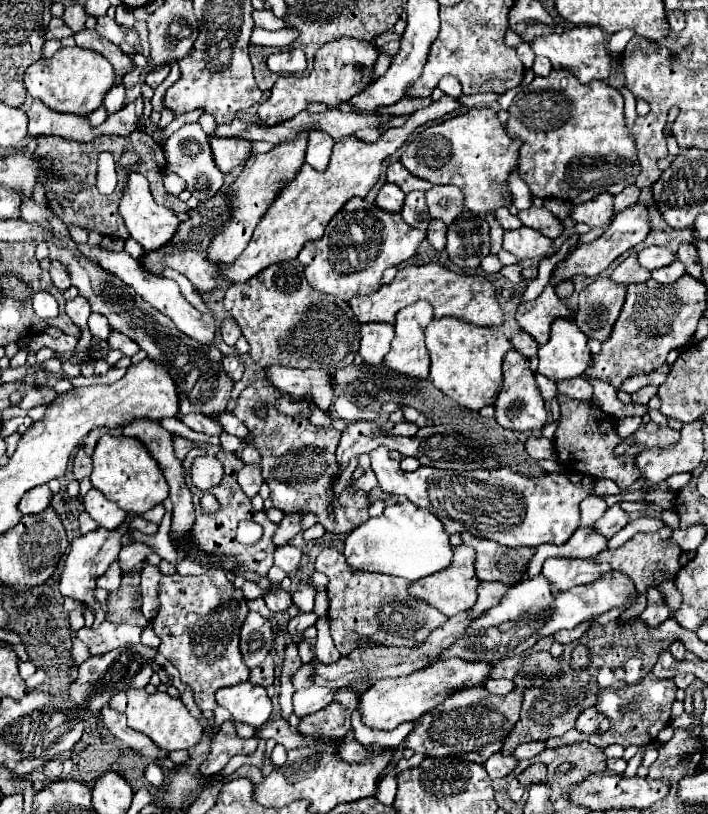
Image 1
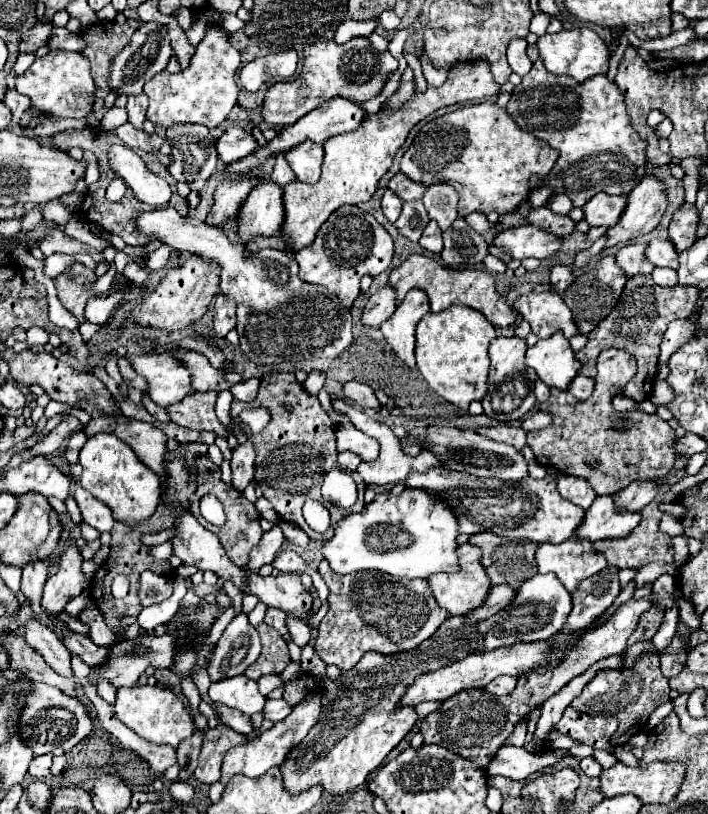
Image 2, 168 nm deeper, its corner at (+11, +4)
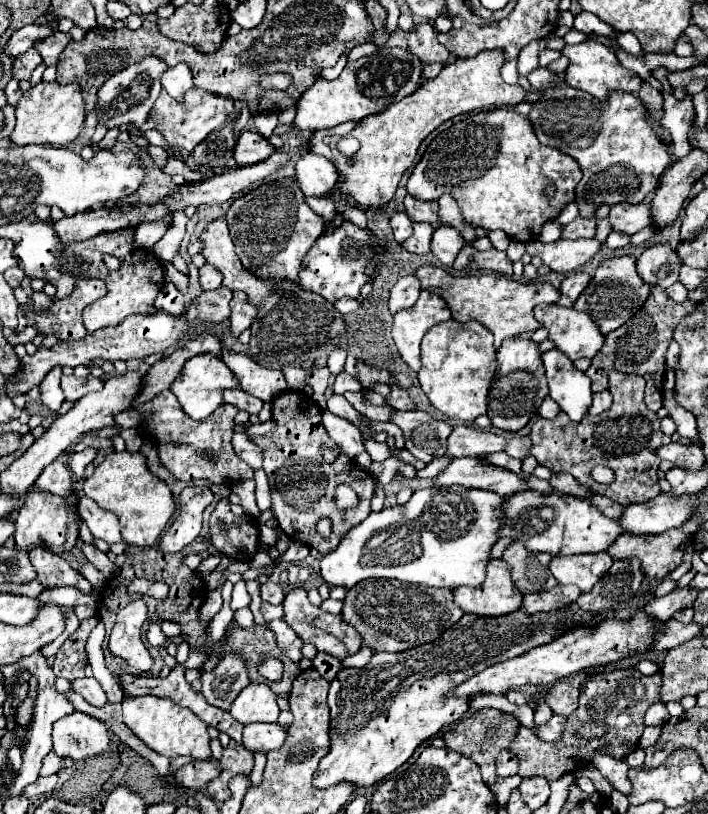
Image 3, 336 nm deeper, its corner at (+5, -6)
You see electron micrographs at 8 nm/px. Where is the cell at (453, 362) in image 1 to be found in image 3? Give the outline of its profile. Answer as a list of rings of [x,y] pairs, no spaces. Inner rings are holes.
[[[449,319],[445,323],[439,323],[431,327],[421,343],[421,371],[419,371],[419,383],[429,401],[447,417],[461,419],[461,421],[473,421],[479,415],[487,413],[487,393],[491,387],[491,379],[495,375],[495,347],[493,347],[493,335],[489,329],[485,329],[479,321],[467,321],[459,323],[455,319]]]

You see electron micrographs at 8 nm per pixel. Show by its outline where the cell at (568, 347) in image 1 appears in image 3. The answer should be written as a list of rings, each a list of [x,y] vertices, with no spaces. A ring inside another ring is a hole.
[[[559,349],[543,353],[545,377],[549,383],[551,399],[569,415],[571,421],[581,421],[591,405],[591,381],[581,373],[571,359]]]

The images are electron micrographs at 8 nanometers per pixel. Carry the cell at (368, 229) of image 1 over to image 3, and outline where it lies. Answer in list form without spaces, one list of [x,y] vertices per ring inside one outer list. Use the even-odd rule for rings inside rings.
[[[343,223],[333,233],[327,233],[315,241],[315,245],[305,255],[305,261],[299,271],[299,283],[305,291],[313,291],[327,301],[335,303],[343,297],[357,299],[361,293],[361,287],[369,281],[375,281],[381,257],[387,253],[387,249],[377,241],[373,231],[361,229],[353,223]],[[367,263],[373,263],[373,273],[367,273]]]

